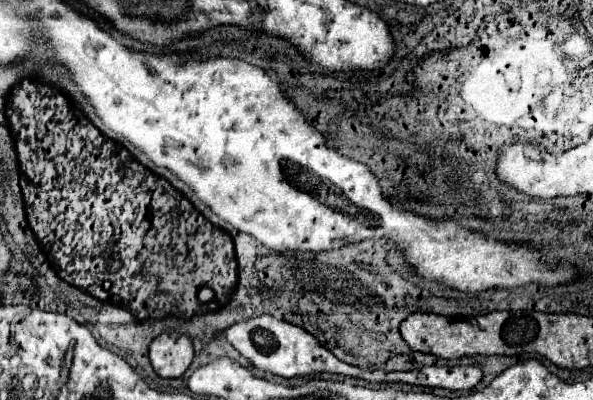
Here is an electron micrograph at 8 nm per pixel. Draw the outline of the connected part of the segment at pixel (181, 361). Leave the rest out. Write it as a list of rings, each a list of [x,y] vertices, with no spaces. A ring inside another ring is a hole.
[[[167,332],[157,336],[149,346],[149,358],[155,372],[163,378],[177,378],[193,362],[193,342],[187,334]]]

